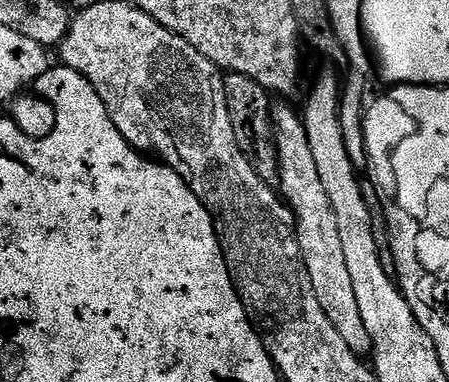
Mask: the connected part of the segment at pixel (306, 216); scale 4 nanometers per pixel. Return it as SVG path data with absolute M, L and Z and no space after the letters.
M274 104L271 109L273 138L279 159L277 181L280 196L295 226L305 275L334 333L343 335L343 343L347 343L352 353L368 354L373 344L371 335L367 335L367 323L363 323L363 315L359 315L359 302L355 300L355 286L352 285L351 275L347 272L347 258L343 255L343 243L339 239L339 227L335 223L337 214L335 201L329 198L330 190L319 180L319 170L315 168L315 158L311 155L310 145L307 144L307 131L305 124L301 122L300 114L295 109L293 111L285 106L288 104L277 104Z

